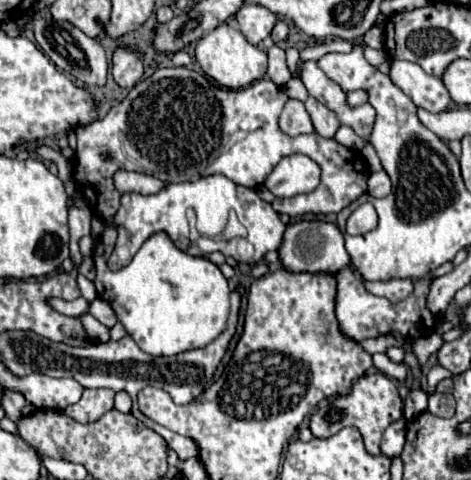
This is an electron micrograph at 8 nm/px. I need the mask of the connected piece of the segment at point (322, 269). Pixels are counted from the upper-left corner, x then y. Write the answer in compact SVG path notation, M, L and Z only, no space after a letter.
M298 221L290 223L284 233L284 243L278 249L280 259L290 271L308 271L308 273L336 273L348 263L348 251L344 247L344 235L336 223L328 221Z

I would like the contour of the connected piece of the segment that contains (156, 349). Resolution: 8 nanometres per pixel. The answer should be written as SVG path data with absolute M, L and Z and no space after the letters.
M106 227L108 233L104 237L100 237L94 247L96 291L98 291L100 299L104 299L112 305L112 309L118 315L118 321L126 327L128 335L136 341L136 345L152 357L172 357L172 355L178 355L178 353L184 353L190 349L204 347L212 339L216 339L226 327L228 309L230 309L228 281L222 275L222 271L218 269L218 265L214 265L206 257L194 257L194 255L180 251L166 233L154 233L152 237L146 239L146 243L134 255L130 265L126 265L120 271L110 271L106 261L114 249L112 247L114 237L110 237L110 233L114 233L114 229L116 227Z

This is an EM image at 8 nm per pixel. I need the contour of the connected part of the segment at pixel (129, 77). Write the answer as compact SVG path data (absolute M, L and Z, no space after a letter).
M124 45L116 47L114 57L112 57L112 73L114 81L120 87L132 89L144 75L144 65L142 65L142 53L132 51Z

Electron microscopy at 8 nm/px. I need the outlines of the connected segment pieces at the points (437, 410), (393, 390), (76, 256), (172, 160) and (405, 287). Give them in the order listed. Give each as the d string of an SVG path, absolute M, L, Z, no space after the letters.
M434 393L428 397L428 411L438 417L452 417L454 415L454 397L450 393Z
M370 373L370 375L360 377L348 395L320 401L316 411L310 417L310 431L318 439L328 439L328 437L336 435L340 429L354 425L360 429L360 433L364 437L366 451L370 455L382 455L380 453L382 433L390 423L394 423L400 417L402 417L402 399L398 393L398 383L382 373Z
M70 209L70 217L68 217L68 227L70 227L70 257L74 261L76 267L80 267L82 263L82 253L78 247L78 241L86 235L90 235L90 217L92 211L90 209Z
M186 67L158 69L152 77L140 81L122 103L118 103L116 107L108 111L104 119L96 119L90 125L76 129L78 151L76 151L76 165L74 165L74 175L72 175L76 181L76 189L90 203L94 215L102 217L106 223L112 223L110 217L114 217L120 205L120 193L112 185L112 175L118 169L152 173L164 183L192 181L200 175L224 173L230 181L238 185L258 187L268 177L268 173L276 167L278 159L292 153L304 153L312 161L316 161L318 167L322 169L320 187L314 193L304 195L302 205L290 207L288 215L296 217L296 215L306 215L306 213L324 213L324 215L340 213L344 207L348 207L366 191L366 179L368 179L366 163L362 155L358 157L352 149L340 145L336 139L324 139L322 135L316 135L316 133L298 135L298 137L284 135L278 127L278 115L286 101L288 101L288 95L284 93L284 89L268 77L254 81L252 85L248 85L248 89L232 91L232 89L216 85L206 75L200 75Z
M388 279L388 283L364 283L368 293L404 299L412 291L412 279Z

